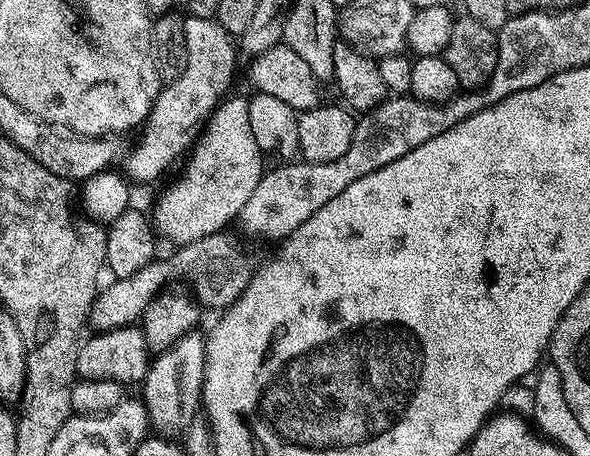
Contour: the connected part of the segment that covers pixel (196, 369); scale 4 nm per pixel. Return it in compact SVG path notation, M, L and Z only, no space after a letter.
M200 332L188 333L167 351L152 358L140 386L140 400L145 406L154 434L166 439L180 438L185 428L196 419L201 403L201 383L205 374L205 337Z

